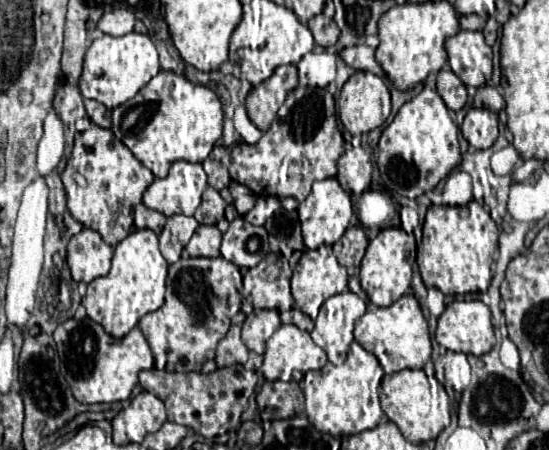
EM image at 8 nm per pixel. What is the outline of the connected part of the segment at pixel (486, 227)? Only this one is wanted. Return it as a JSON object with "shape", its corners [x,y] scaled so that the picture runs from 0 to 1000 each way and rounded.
{"shape":[[[858,444],[847,458],[785,458],[770,498],[770,533],[760,560],[760,587],[767,618],[778,640],[796,640],[807,653],[851,653],[851,649],[887,649],[894,627],[898,556],[905,547],[905,498],[876,453]]]}

